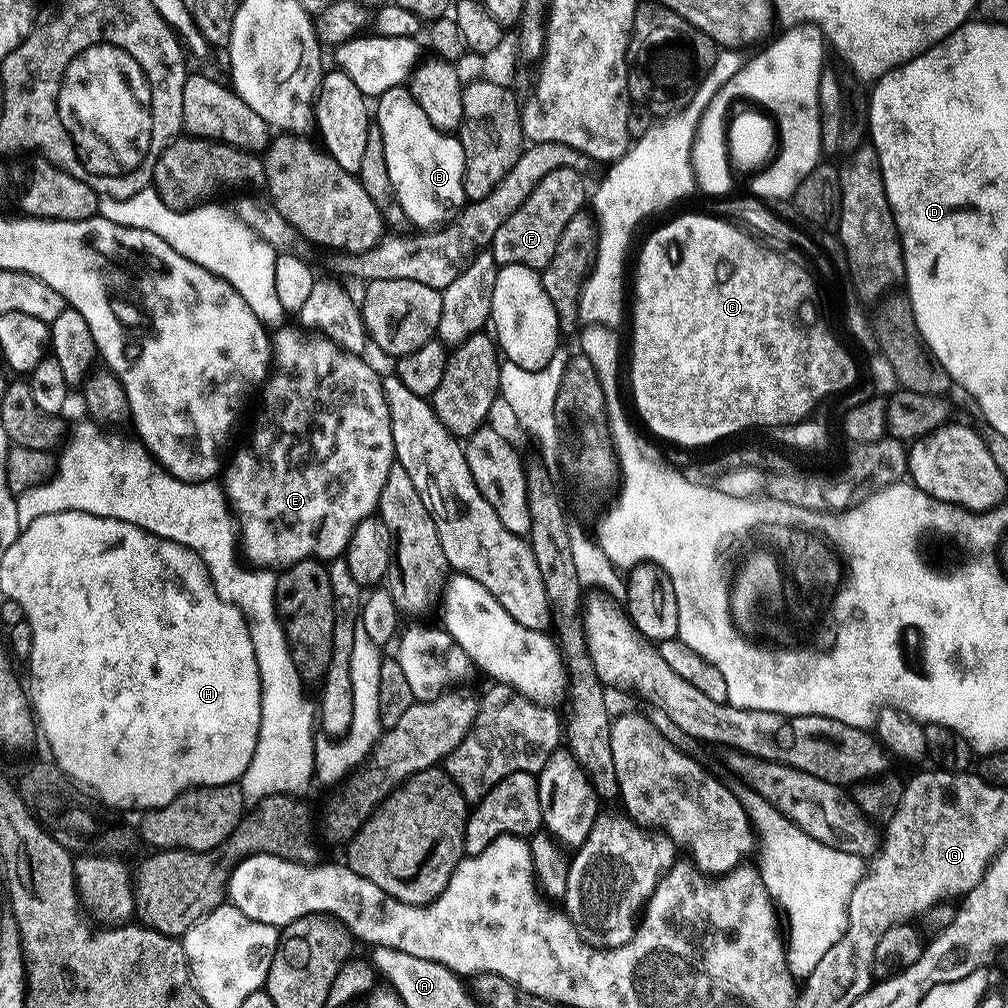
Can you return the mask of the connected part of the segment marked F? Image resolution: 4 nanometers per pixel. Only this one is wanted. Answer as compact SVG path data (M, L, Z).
M559 168L546 174L546 178L534 186L532 193L493 236L490 251L497 265L521 264L543 270L551 262L567 223L585 207L584 180L580 175L577 169Z

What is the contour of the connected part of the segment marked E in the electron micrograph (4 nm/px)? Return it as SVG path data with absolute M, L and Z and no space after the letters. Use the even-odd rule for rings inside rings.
M277 327L270 336L270 371L262 385L264 398L262 405L270 408L272 420L258 421L256 423L262 426L266 432L266 448L262 448L262 472L256 464L251 468L246 466L238 467L234 472L234 486L238 484L238 492L234 494L236 500L235 506L230 510L238 510L238 515L234 517L238 525L238 540L242 545L242 556L249 565L255 566L260 570L283 570L299 560L314 559L321 562L331 562L337 558L343 557L344 549L348 547L348 540L354 534L354 530L365 518L373 515L377 511L380 503L382 488L386 486L386 478L390 474L394 463L394 445L392 442L392 427L390 426L390 414L388 413L388 403L384 397L384 386L381 377L376 377L376 372L360 356L355 356L352 352L347 352L344 346L337 343L336 340L329 338L327 335L315 336L312 332L303 332L300 328L282 328Z

